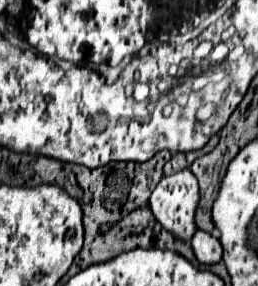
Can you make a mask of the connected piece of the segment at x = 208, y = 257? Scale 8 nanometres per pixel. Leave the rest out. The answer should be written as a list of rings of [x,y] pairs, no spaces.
[[[197,231],[193,237],[191,237],[191,249],[197,257],[199,263],[205,263],[205,265],[213,265],[213,263],[219,263],[221,261],[221,243],[205,233],[205,231]]]

